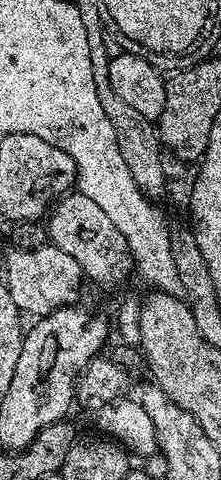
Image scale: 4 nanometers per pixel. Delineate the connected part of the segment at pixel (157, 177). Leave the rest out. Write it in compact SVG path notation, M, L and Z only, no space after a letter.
M105 36L87 37L89 38L89 58L93 62L93 82L97 86L101 106L105 109L105 118L109 118L109 122L113 122L115 127L121 158L125 158L125 166L129 166L129 174L133 174L133 182L137 182L144 196L148 196L152 202L158 201L160 199L158 196L166 194L169 179L163 169L165 152L161 147L156 125L149 118L145 118L140 111L133 110L120 95L114 93L109 80L109 64L112 57L109 53L107 54L108 41Z

